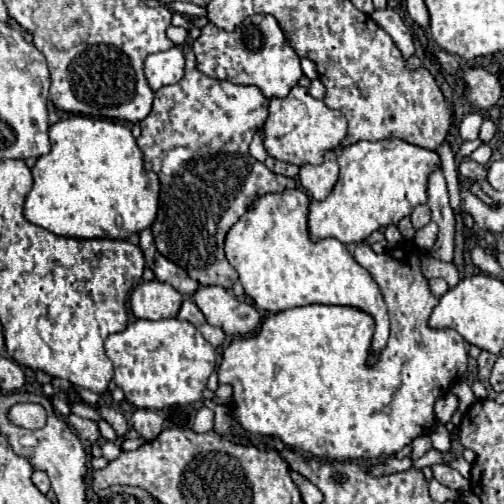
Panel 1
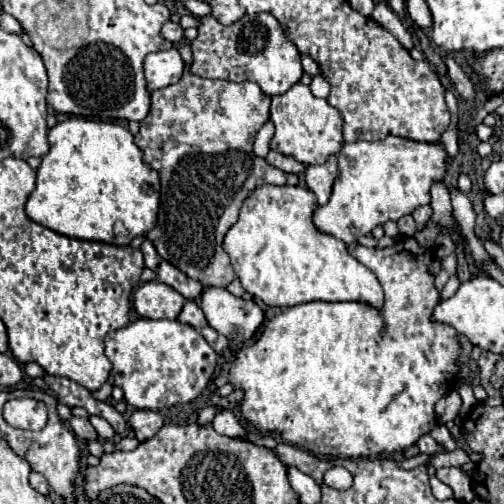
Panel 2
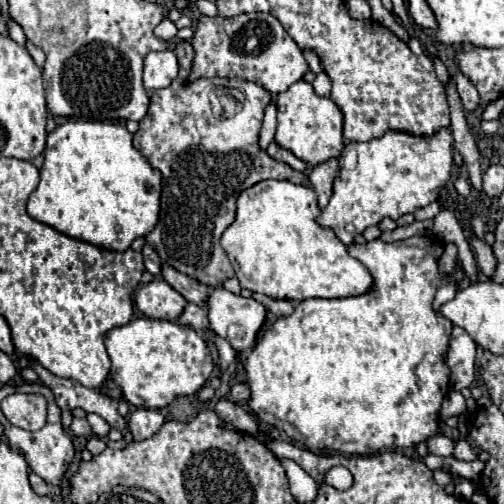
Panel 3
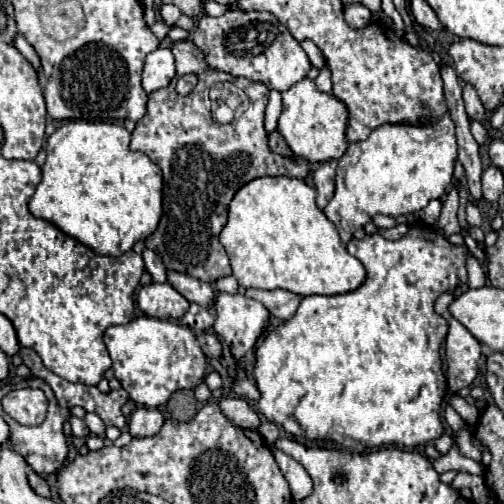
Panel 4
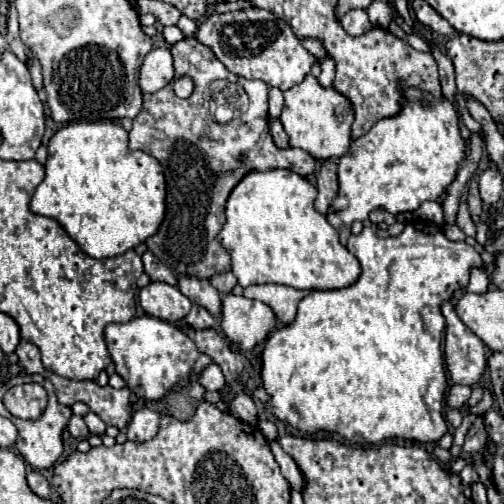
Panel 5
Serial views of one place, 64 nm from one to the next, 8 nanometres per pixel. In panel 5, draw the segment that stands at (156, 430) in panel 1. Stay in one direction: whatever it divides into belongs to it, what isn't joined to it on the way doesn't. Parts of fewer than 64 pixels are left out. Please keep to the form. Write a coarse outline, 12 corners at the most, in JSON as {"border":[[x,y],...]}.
{"border":[[150,408],[134,412],[126,436],[148,442],[156,436],[160,414]]}

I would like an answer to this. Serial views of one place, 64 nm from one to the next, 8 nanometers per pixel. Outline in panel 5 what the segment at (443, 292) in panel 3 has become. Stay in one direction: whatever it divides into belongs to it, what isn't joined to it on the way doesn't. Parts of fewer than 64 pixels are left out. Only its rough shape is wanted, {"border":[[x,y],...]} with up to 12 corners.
{"border":[[444,302],[444,356],[453,384],[476,384],[484,342]]}

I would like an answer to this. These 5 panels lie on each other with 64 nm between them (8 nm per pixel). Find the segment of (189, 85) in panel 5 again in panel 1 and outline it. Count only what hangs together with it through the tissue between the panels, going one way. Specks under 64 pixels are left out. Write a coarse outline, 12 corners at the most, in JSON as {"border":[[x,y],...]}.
{"border":[[270,14],[224,32],[208,22],[196,68],[284,98],[300,56]]}

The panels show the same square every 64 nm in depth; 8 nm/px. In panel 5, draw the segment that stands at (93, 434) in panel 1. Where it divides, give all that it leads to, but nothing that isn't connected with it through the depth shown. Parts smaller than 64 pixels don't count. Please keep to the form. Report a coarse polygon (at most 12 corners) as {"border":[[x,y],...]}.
{"border":[[72,416],[68,432],[74,438],[88,438],[82,416]]}

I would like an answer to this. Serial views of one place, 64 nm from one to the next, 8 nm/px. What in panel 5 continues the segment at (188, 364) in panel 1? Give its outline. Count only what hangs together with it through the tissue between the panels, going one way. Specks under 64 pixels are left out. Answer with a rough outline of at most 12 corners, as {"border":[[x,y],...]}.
{"border":[[154,316],[108,324],[116,372],[142,400],[188,378],[196,344]]}

